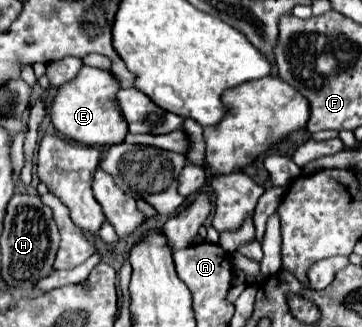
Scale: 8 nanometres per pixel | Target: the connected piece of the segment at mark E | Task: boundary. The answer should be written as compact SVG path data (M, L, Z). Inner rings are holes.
M81 67L75 79L57 89L51 105L47 107L47 115L51 117L55 129L69 141L85 145L115 145L127 135L127 123L115 105L117 89L119 85L109 71Z

